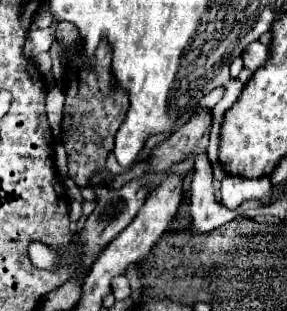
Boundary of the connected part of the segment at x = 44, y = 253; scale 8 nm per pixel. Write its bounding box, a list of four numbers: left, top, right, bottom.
[30,243,56,269]

